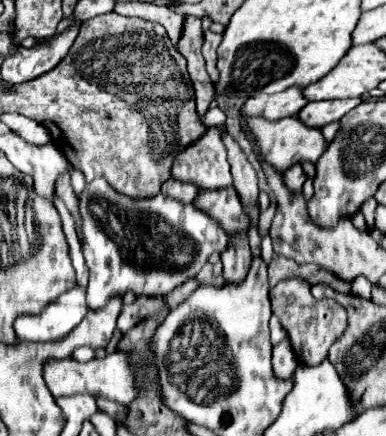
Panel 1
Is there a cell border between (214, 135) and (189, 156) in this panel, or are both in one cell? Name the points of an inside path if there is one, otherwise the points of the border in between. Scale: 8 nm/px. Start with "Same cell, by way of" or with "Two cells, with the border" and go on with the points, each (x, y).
Same cell, by way of (201, 145)

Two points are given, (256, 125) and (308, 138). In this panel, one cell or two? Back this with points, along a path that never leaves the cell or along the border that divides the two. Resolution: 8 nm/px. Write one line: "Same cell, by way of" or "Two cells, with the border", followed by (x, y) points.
Same cell, by way of (281, 134)

